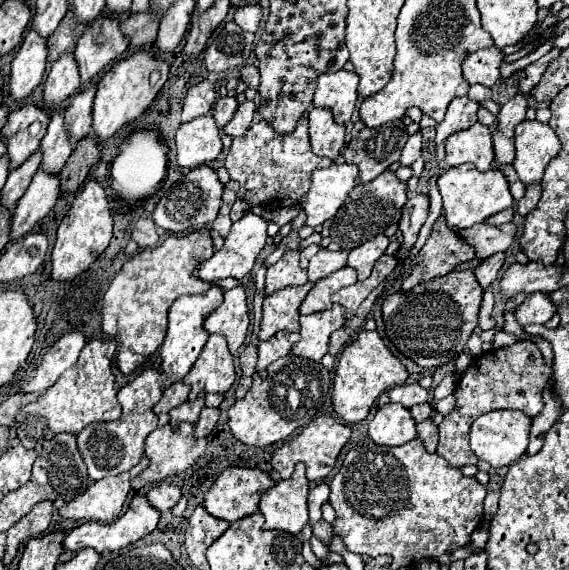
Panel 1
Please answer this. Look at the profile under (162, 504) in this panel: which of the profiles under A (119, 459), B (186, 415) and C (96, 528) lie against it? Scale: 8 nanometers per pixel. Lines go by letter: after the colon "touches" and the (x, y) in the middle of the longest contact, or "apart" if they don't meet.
A: apart
B: apart
C: touches (152, 505)

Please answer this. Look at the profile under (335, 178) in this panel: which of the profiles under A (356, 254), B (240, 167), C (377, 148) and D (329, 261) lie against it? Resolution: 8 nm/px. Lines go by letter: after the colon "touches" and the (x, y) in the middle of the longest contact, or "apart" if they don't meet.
A: apart
B: touches (312, 172)
C: touches (356, 167)
D: apart

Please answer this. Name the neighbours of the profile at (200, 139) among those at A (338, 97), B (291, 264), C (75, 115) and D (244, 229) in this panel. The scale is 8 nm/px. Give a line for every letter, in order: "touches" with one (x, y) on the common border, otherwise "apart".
A: apart
B: apart
C: apart
D: apart

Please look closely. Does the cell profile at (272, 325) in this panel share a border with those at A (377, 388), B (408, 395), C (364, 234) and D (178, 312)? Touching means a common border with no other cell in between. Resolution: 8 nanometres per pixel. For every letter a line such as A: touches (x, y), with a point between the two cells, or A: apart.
A: apart
B: apart
C: apart
D: apart

